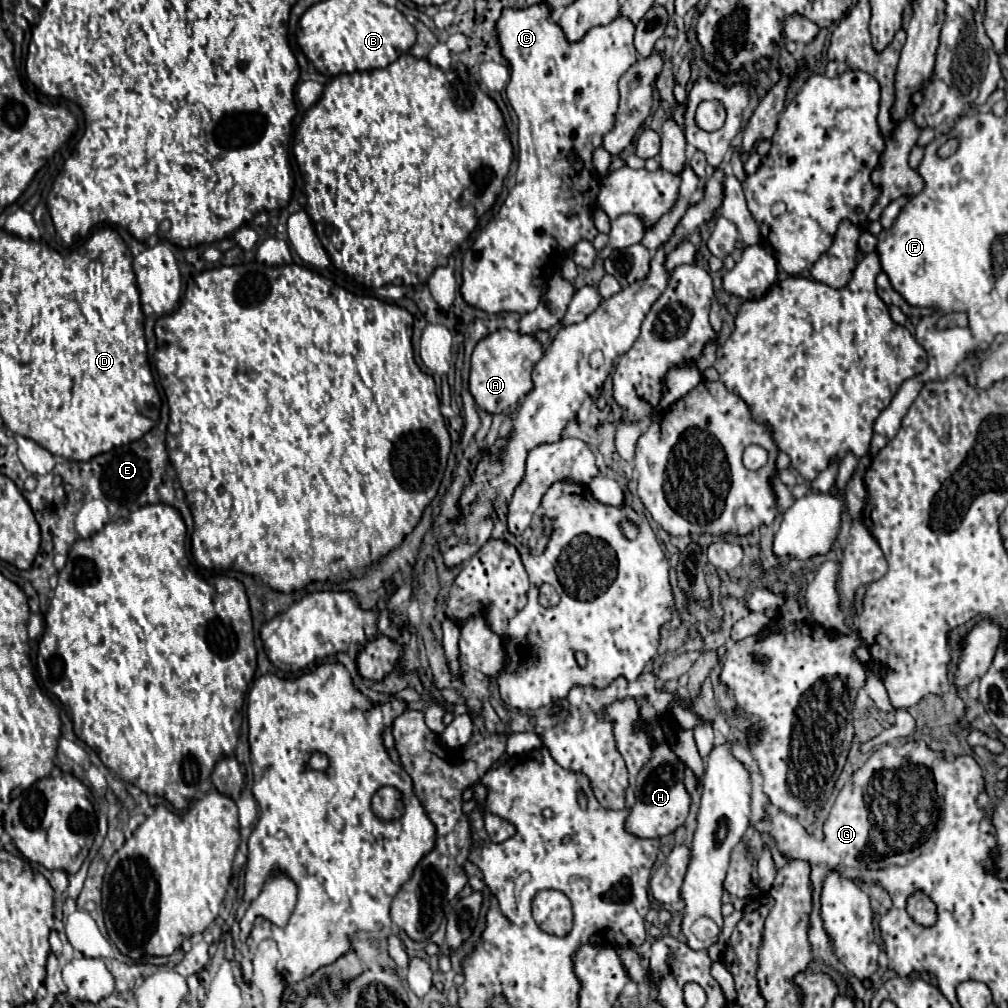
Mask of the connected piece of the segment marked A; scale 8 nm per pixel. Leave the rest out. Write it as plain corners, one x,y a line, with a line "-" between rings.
505,327
481,339
471,357
471,377
469,377
469,391
475,397
475,403
489,415
515,411
521,399
533,389
531,371
541,357
543,349
535,337
521,335

